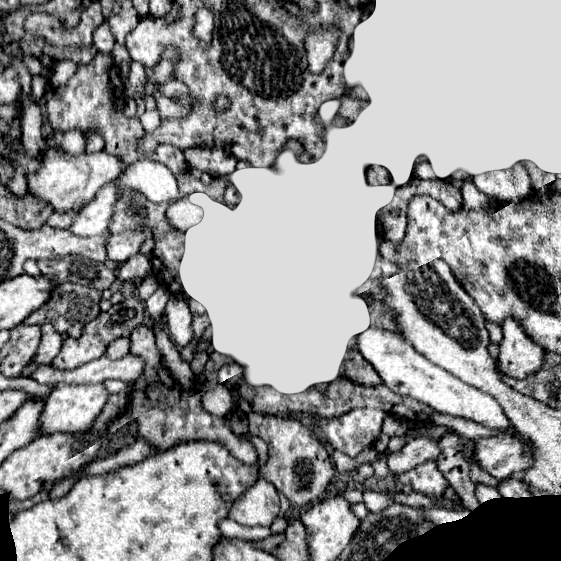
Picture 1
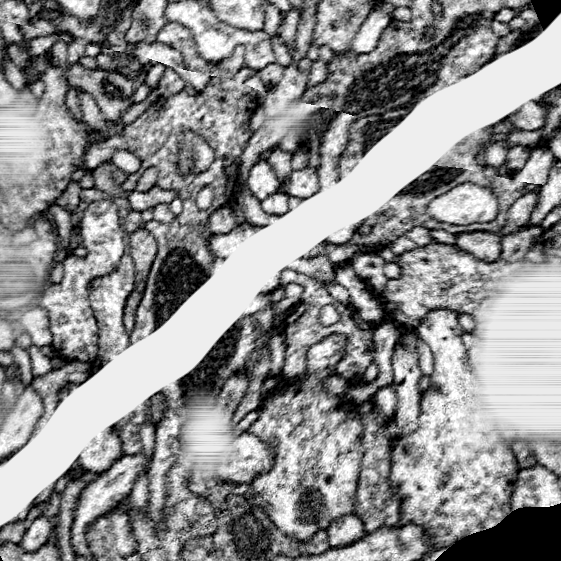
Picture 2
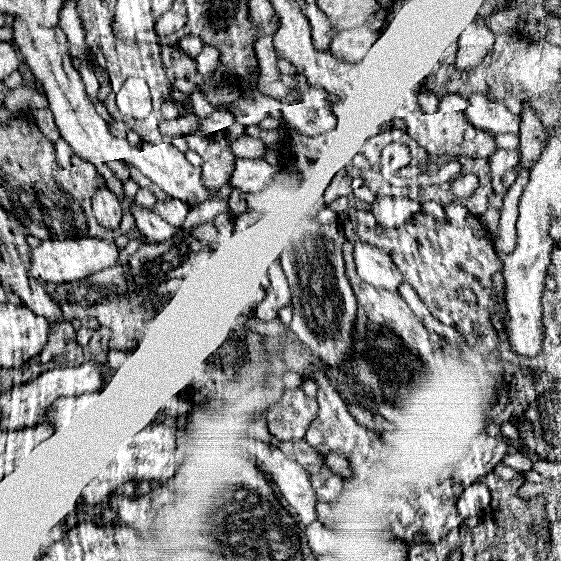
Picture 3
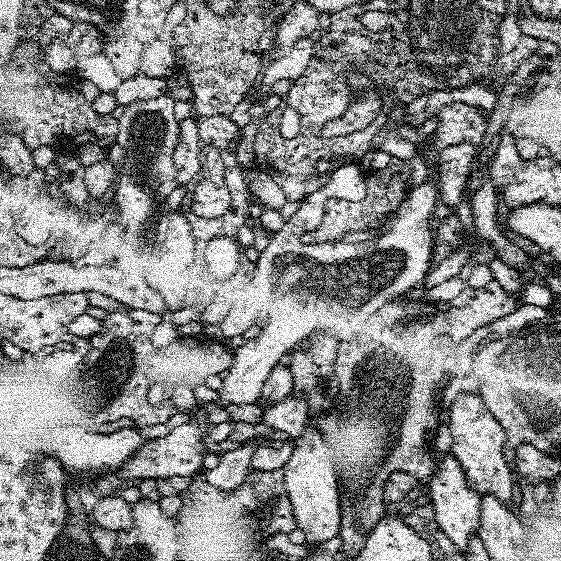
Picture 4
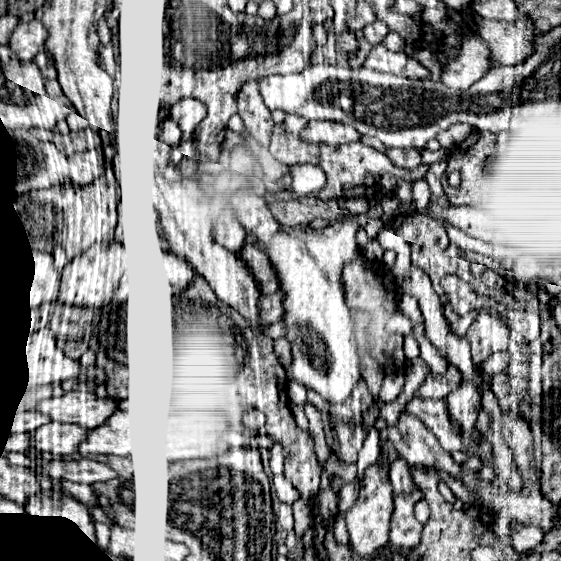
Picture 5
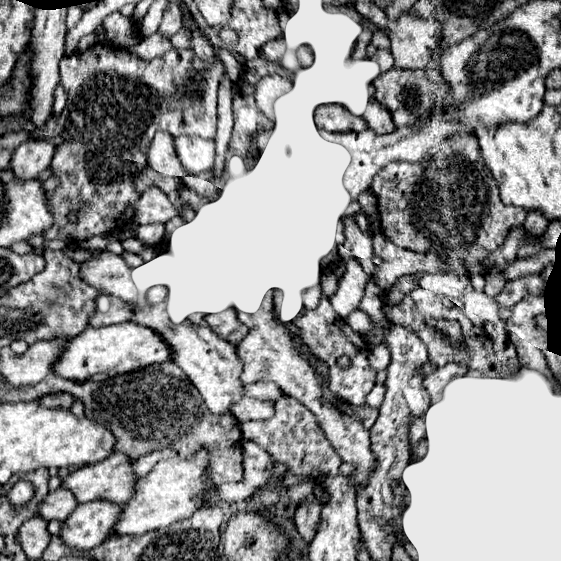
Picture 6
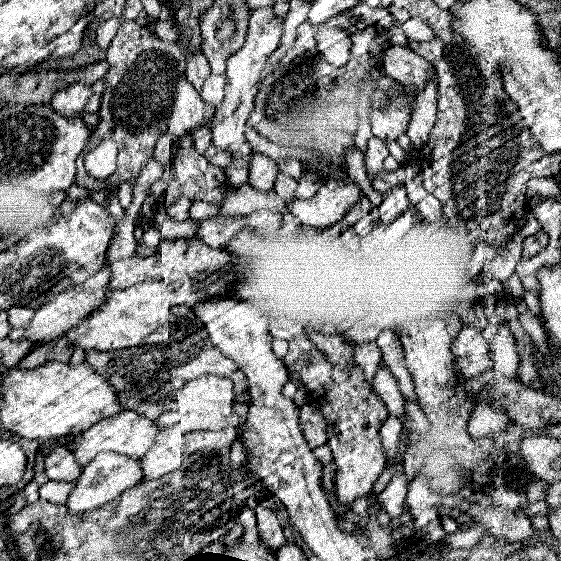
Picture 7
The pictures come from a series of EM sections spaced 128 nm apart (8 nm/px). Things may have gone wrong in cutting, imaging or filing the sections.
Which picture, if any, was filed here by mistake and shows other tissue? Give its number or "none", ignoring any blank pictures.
none

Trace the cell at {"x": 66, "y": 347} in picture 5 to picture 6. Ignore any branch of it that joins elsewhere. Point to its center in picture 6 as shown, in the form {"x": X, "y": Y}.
{"x": 57, "y": 400}

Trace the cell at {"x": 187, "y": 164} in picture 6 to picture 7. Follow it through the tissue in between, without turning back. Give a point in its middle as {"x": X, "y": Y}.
{"x": 214, "y": 90}

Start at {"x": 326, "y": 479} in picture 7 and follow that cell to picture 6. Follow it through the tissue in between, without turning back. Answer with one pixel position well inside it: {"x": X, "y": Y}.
{"x": 307, "y": 516}

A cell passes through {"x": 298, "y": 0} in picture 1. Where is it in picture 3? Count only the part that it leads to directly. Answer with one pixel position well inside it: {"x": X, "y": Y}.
{"x": 322, "y": 31}

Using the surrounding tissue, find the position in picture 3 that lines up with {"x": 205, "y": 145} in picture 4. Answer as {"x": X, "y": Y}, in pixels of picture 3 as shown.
{"x": 457, "y": 166}

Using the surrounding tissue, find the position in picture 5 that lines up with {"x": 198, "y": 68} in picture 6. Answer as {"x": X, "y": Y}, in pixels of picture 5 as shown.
{"x": 282, "y": 19}

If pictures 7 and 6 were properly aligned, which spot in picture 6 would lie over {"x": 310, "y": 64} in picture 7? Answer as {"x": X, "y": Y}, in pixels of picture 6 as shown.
{"x": 258, "y": 120}

